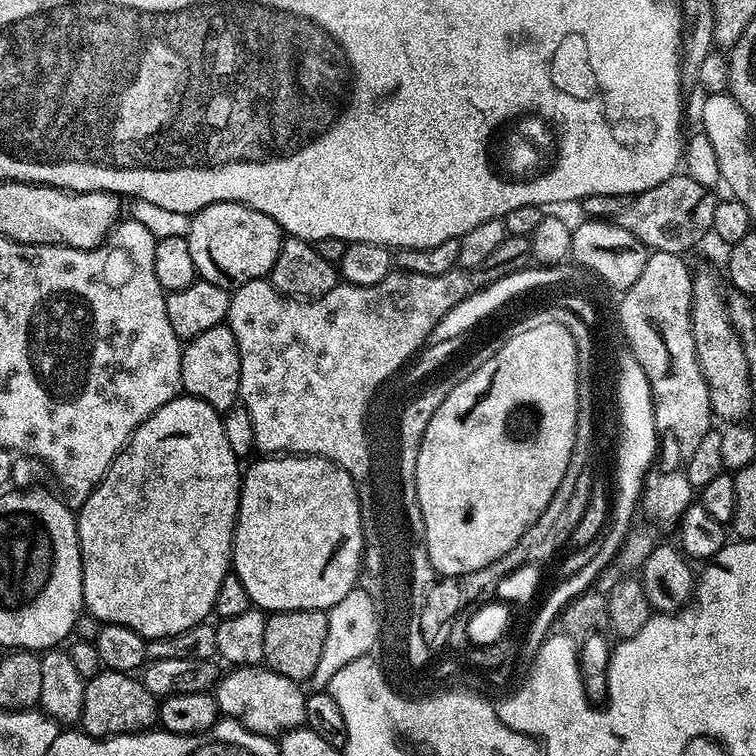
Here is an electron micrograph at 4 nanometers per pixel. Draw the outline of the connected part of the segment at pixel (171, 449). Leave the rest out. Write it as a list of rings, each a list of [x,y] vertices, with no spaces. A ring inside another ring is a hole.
[[[181,394],[166,406],[159,408],[152,417],[137,428],[123,452],[117,456],[107,476],[96,485],[88,499],[78,508],[76,529],[80,534],[80,556],[84,559],[84,603],[83,607],[104,624],[121,624],[132,628],[145,638],[179,636],[182,632],[203,625],[204,619],[213,615],[216,595],[224,577],[232,568],[232,537],[236,535],[236,515],[240,513],[240,485],[242,464],[230,450],[221,413],[211,408],[196,396]]]

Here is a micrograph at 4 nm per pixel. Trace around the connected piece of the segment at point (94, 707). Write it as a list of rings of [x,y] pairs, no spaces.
[[[104,670],[100,675],[91,677],[87,681],[84,689],[84,715],[82,717],[82,728],[87,735],[97,738],[131,736],[134,732],[155,729],[159,718],[158,697],[150,690],[146,690],[144,683],[135,675]]]

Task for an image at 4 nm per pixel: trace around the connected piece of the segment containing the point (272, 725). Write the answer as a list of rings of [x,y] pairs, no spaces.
[[[236,666],[231,671],[214,689],[216,701],[225,717],[240,721],[249,732],[255,732],[261,737],[275,737],[305,723],[306,692],[300,689],[303,687],[297,681],[273,672],[267,666]]]

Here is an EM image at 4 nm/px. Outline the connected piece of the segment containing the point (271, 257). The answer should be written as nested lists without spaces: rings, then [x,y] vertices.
[[[229,202],[206,206],[191,219],[192,225],[186,239],[199,279],[232,290],[250,280],[267,277],[276,265],[282,233],[269,216]]]

